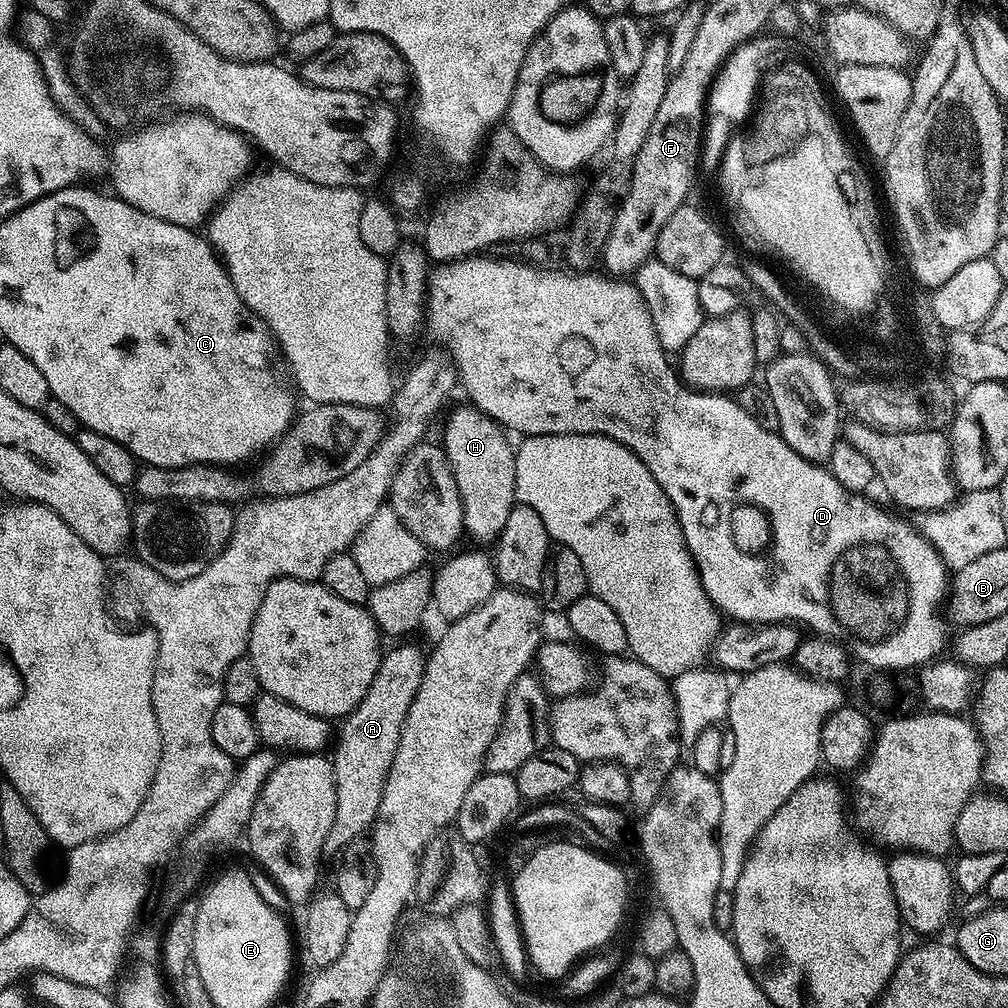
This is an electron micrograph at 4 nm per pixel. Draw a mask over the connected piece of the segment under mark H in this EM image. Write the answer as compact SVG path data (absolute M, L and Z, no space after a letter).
M465 406L449 414L442 439L448 465L456 476L464 515L464 532L488 545L502 534L502 526L506 526L506 518L510 518L510 510L518 502L514 486L516 453L513 445L508 445L507 438L505 429L485 412Z

